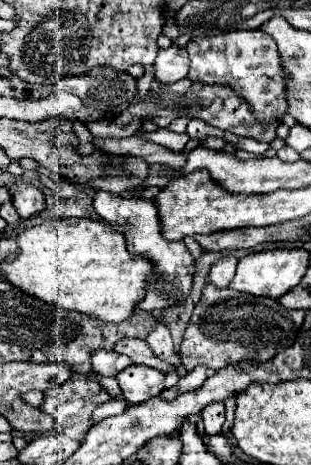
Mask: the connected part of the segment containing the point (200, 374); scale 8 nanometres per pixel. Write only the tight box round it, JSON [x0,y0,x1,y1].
[161,365,207,401]

